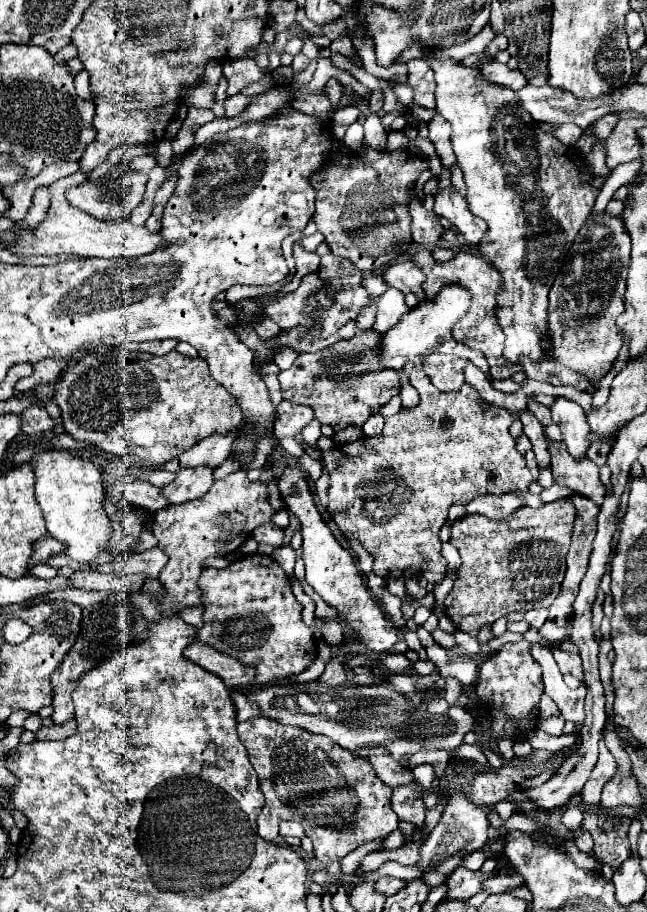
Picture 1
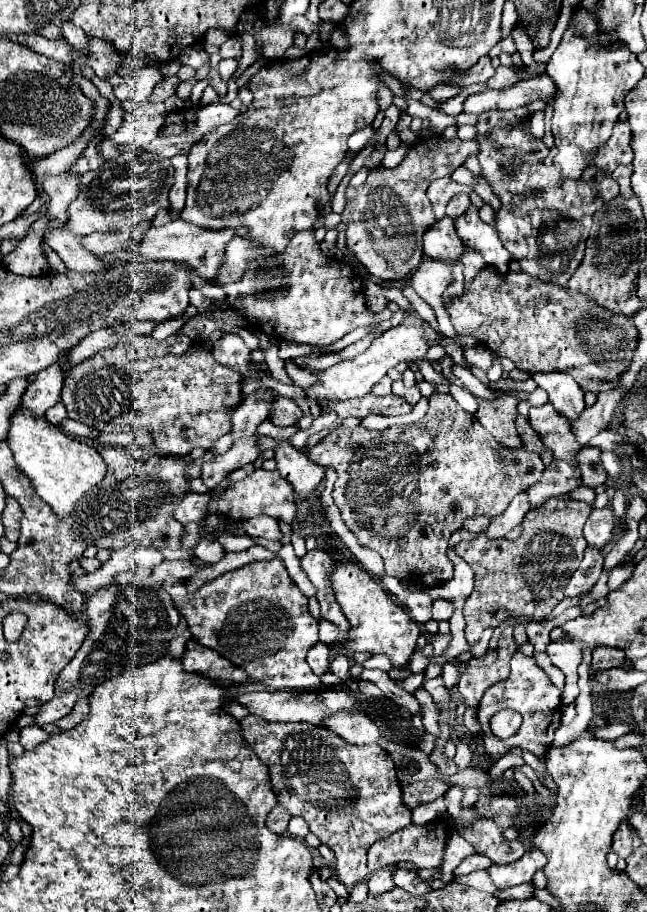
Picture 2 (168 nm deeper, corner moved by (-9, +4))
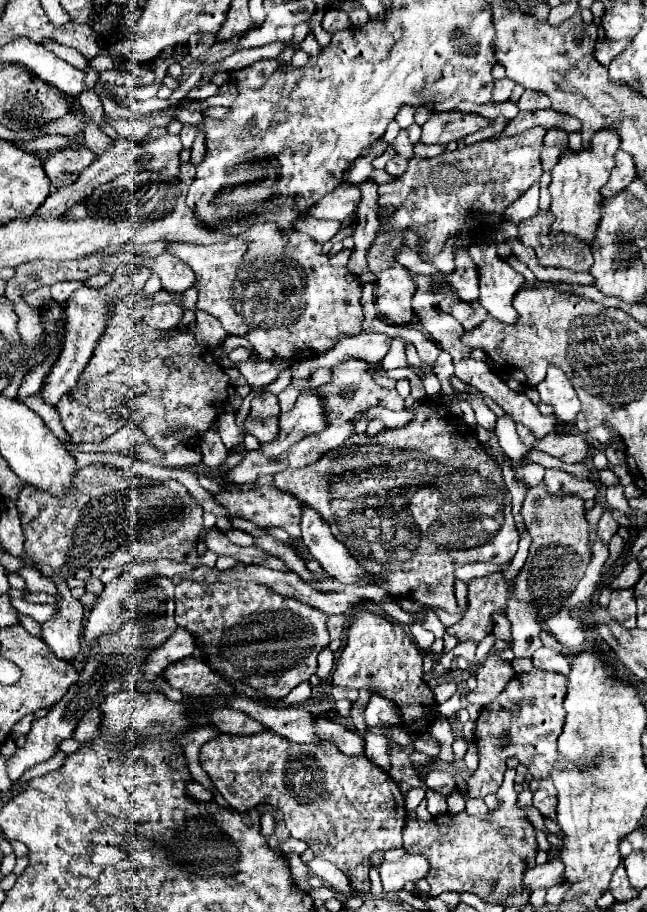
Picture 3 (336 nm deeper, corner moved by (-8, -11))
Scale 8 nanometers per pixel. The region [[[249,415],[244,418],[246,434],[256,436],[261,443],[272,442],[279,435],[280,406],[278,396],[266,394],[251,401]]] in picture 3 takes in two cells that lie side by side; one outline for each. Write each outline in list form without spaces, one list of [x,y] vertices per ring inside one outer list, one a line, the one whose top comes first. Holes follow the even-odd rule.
[[[266,394],[260,398],[254,398],[251,401],[251,410],[249,416],[257,419],[268,419],[268,417],[280,417],[280,406],[278,396],[274,394]]]
[[[252,416],[244,418],[244,432],[256,436],[261,443],[272,442],[279,435],[278,417],[268,417],[268,419],[257,419]]]

